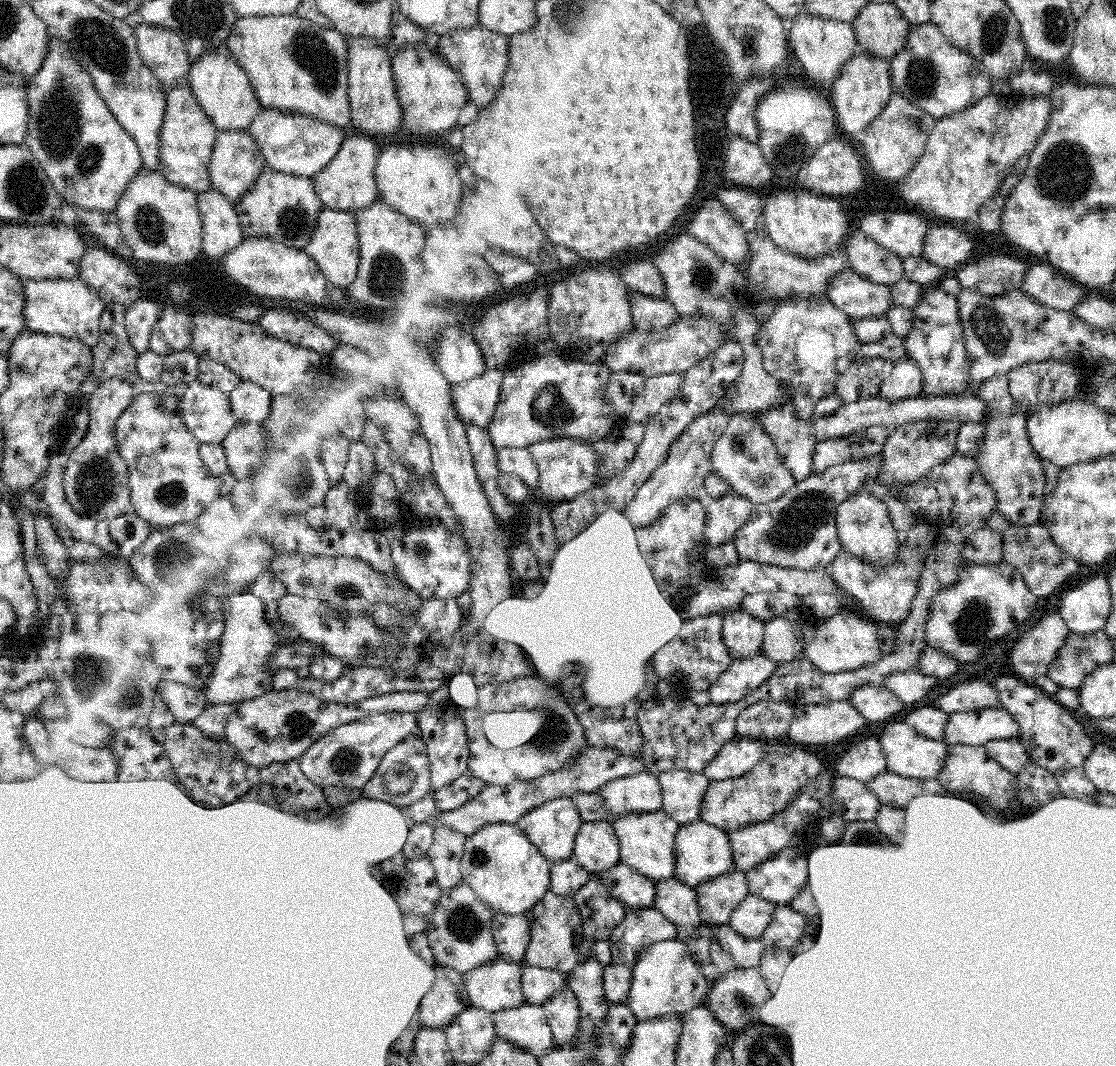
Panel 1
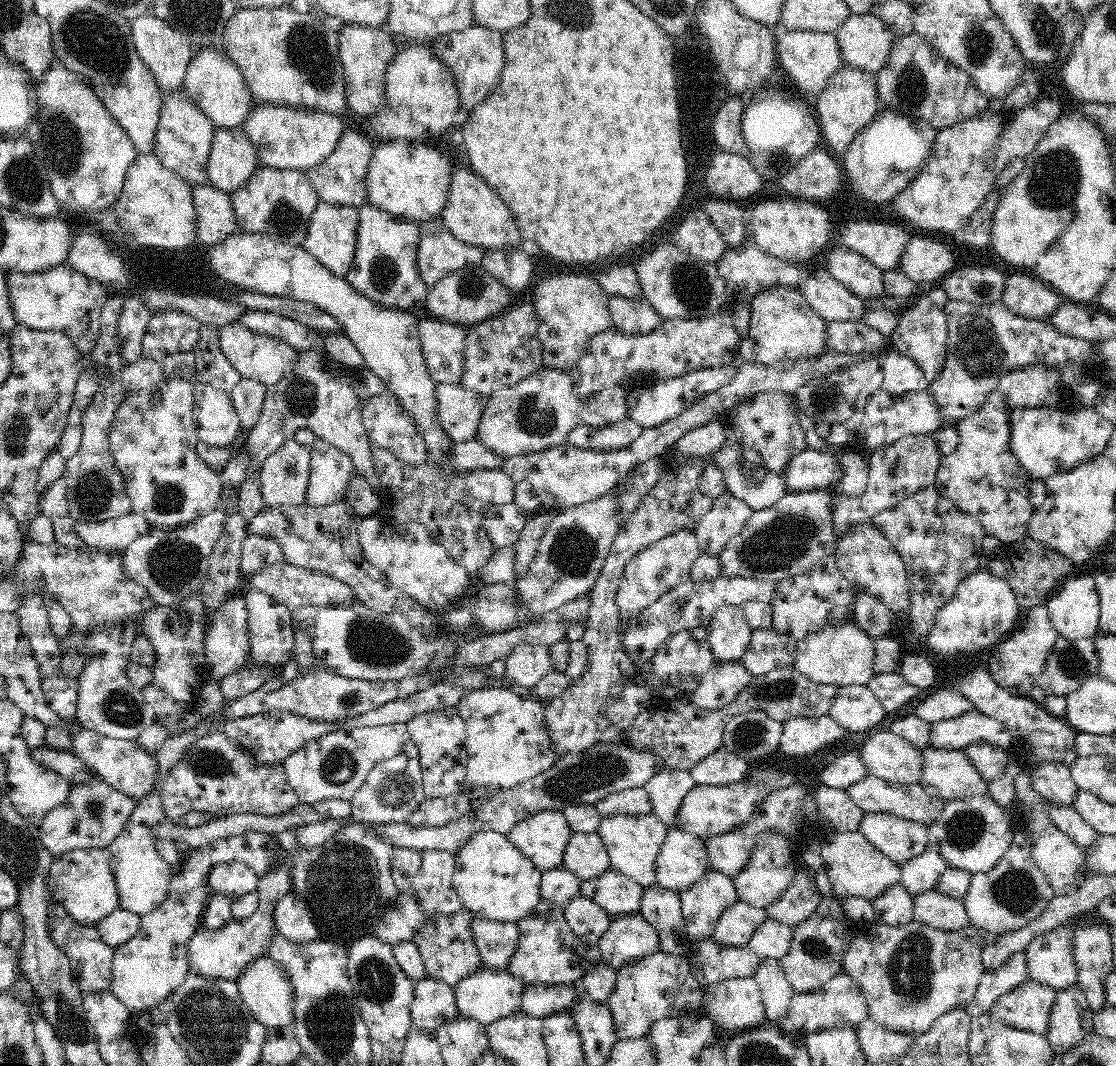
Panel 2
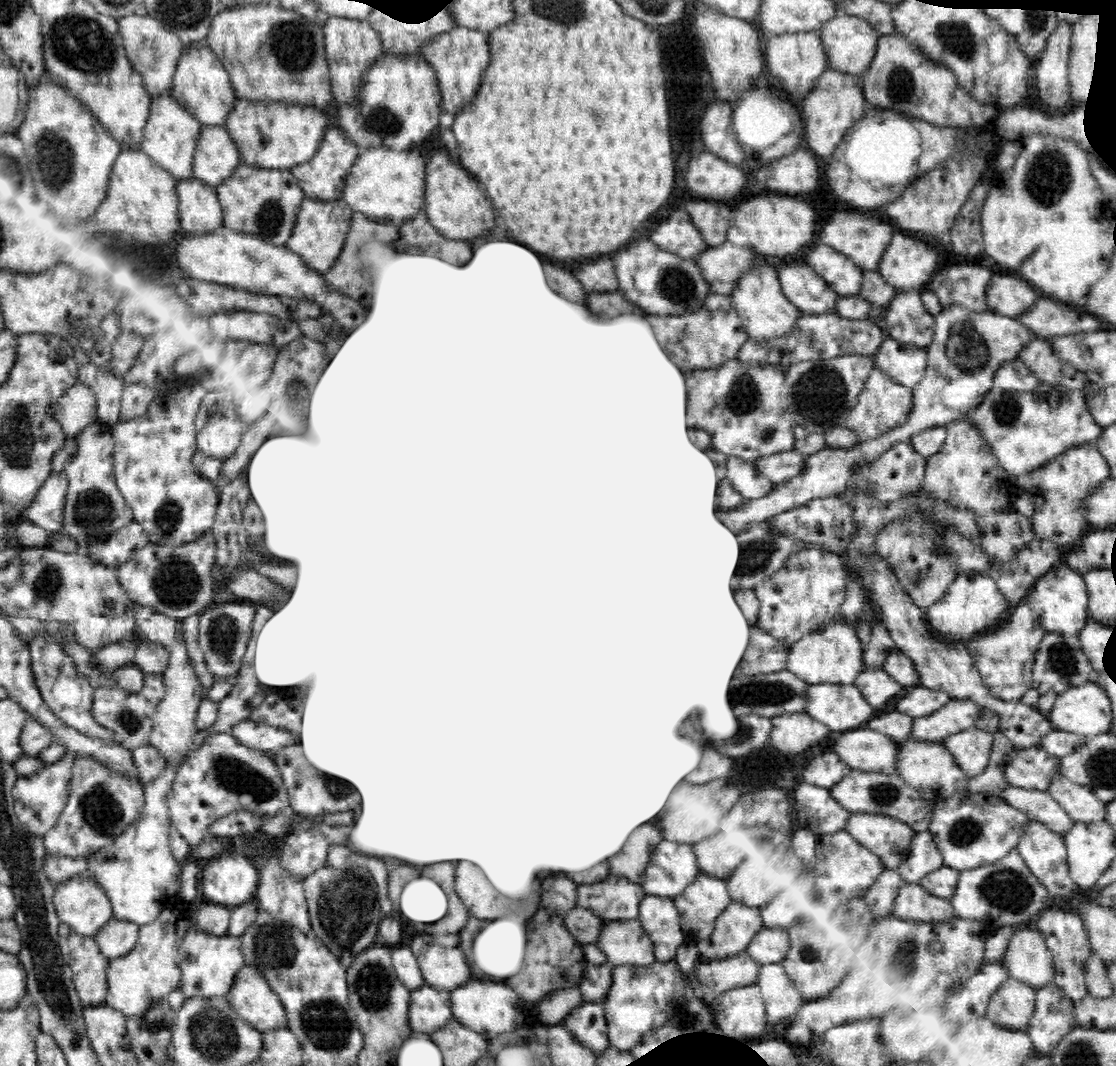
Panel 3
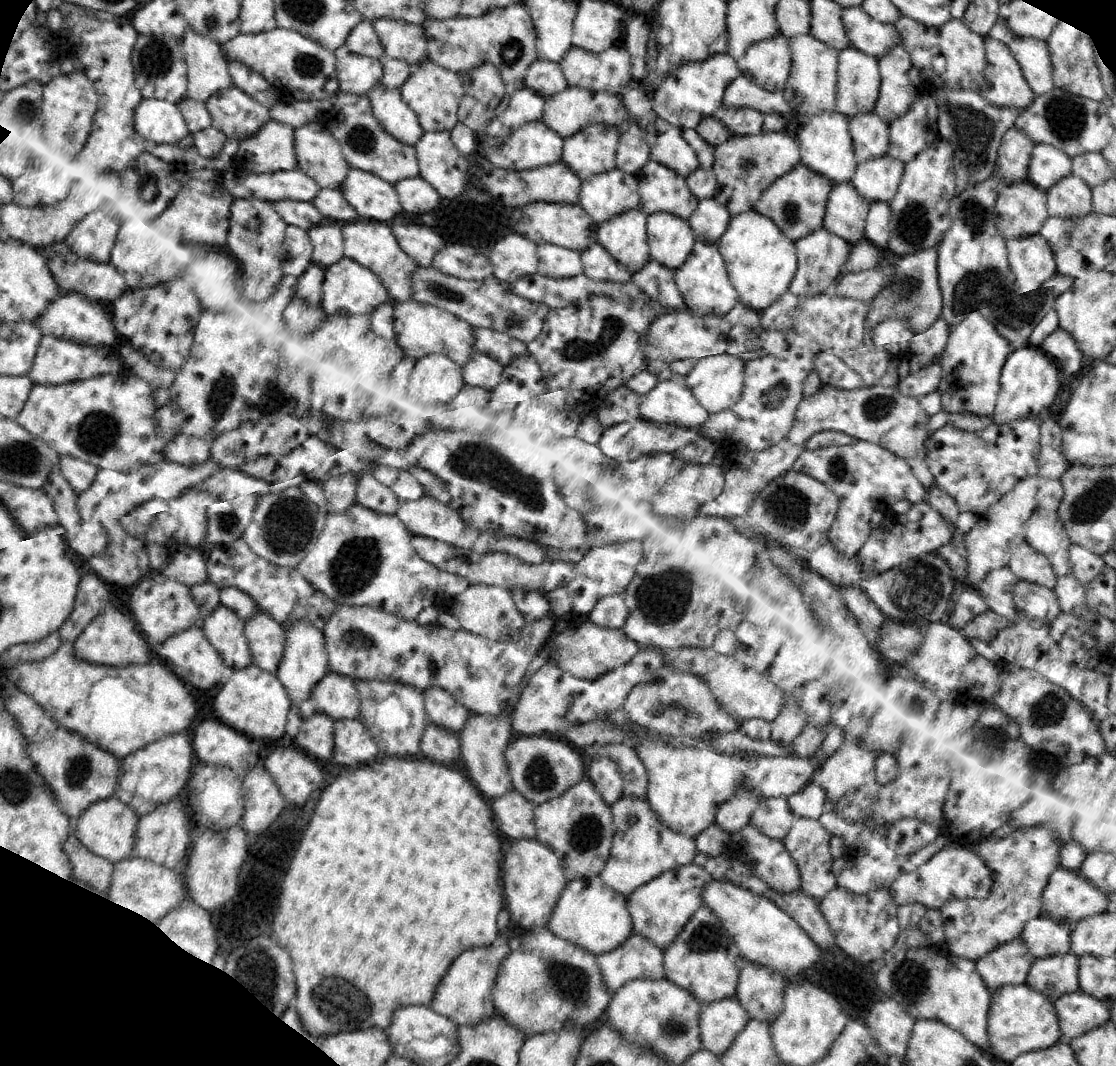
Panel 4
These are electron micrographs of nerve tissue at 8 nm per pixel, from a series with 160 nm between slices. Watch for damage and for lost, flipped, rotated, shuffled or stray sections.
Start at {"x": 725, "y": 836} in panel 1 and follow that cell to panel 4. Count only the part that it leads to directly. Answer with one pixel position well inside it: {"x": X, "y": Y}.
{"x": 603, "y": 195}

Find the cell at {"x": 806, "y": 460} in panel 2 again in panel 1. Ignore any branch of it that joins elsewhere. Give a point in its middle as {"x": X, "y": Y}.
{"x": 862, "y": 446}

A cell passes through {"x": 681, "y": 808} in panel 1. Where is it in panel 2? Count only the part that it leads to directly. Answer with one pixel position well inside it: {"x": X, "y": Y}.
{"x": 668, "y": 789}

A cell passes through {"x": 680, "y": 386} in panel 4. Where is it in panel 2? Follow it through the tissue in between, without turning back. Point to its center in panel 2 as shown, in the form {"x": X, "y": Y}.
{"x": 529, "y": 663}

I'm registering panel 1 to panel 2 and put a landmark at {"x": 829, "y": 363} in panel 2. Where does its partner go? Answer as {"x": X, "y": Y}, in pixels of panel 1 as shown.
{"x": 834, "y": 356}

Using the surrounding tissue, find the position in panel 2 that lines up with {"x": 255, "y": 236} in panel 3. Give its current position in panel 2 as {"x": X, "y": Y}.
{"x": 260, "y": 241}

